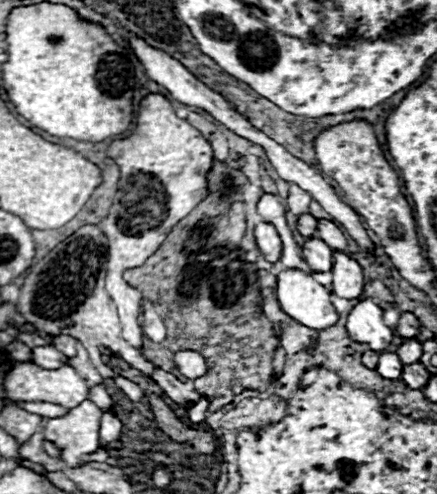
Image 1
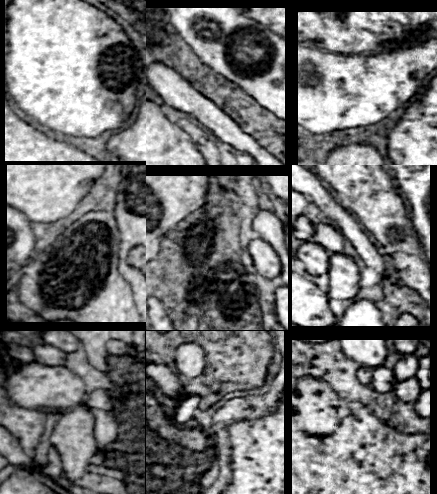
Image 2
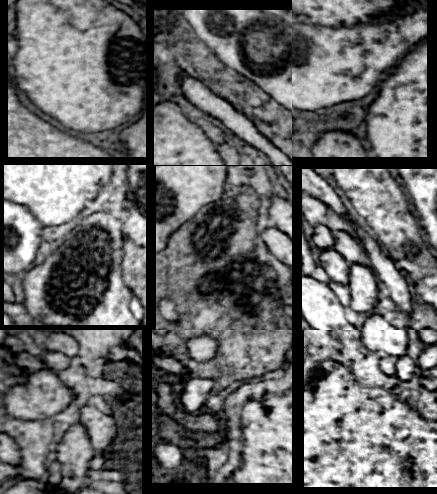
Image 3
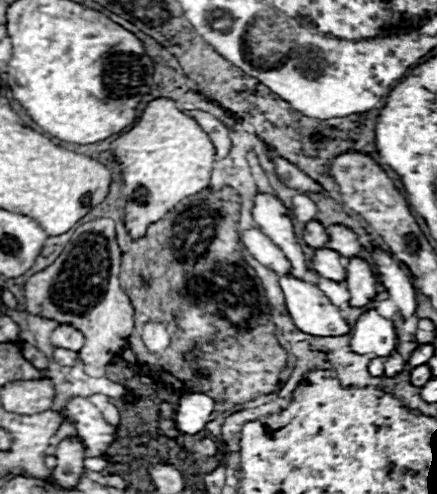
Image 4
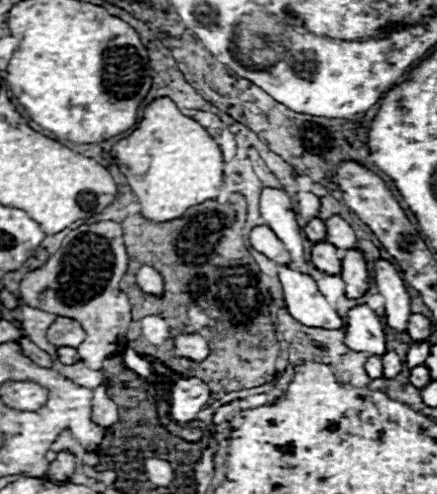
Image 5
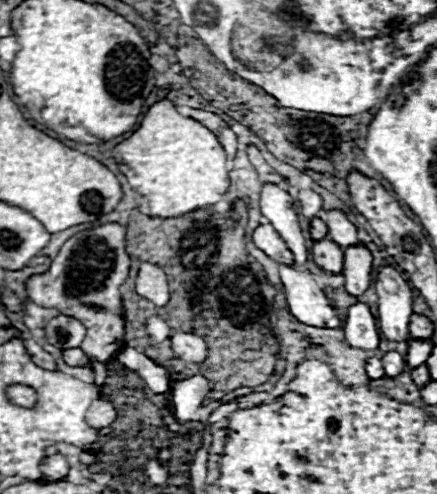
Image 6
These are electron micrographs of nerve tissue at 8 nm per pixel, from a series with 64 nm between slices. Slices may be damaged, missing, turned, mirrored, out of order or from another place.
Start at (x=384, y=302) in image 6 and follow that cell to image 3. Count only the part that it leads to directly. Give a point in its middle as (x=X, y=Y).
(x=399, y=291)

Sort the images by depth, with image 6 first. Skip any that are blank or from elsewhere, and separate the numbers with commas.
6, 5, 4, 3, 2, 1

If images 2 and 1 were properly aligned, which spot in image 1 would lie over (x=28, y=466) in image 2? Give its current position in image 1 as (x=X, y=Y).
(x=24, y=463)

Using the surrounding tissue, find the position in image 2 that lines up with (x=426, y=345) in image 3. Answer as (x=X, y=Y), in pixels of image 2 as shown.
(x=404, y=354)

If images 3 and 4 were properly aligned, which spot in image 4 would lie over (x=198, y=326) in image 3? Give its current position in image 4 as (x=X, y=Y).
(x=188, y=331)

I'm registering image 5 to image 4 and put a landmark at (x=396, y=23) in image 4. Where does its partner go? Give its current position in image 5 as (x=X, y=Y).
(x=395, y=23)

